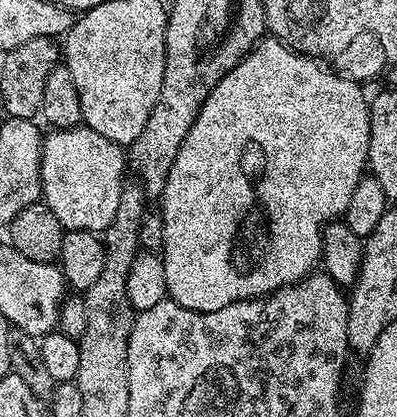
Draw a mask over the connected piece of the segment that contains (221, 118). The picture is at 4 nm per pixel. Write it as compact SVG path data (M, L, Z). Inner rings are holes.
M273 36L263 37L262 41L250 53L245 54L212 88L208 100L200 108L192 128L188 128L188 136L184 136L184 144L180 144L180 152L176 152L176 160L172 160L172 168L168 172L168 180L164 184L160 201L160 213L164 224L164 244L160 255L164 264L164 280L166 293L173 301L184 308L196 312L216 312L216 308L228 308L228 304L260 298L275 290L299 282L319 265L322 256L322 230L332 221L341 219L348 208L348 200L352 200L352 191L356 184L367 173L368 152L370 151L370 104L368 94L363 87L333 69L325 70L321 61L309 58L306 54L297 54L290 46L285 46Z

